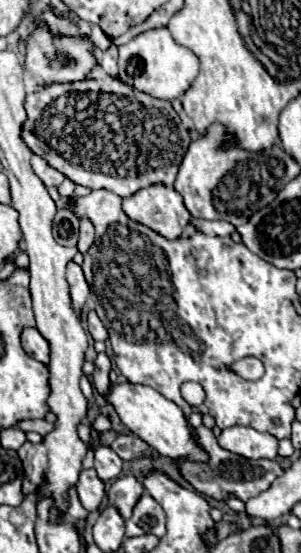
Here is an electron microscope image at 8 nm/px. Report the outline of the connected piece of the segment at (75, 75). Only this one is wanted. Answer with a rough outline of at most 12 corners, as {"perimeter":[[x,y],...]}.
{"perimeter":[[36,28],[24,66],[40,82],[82,80],[96,58],[80,38]]}

